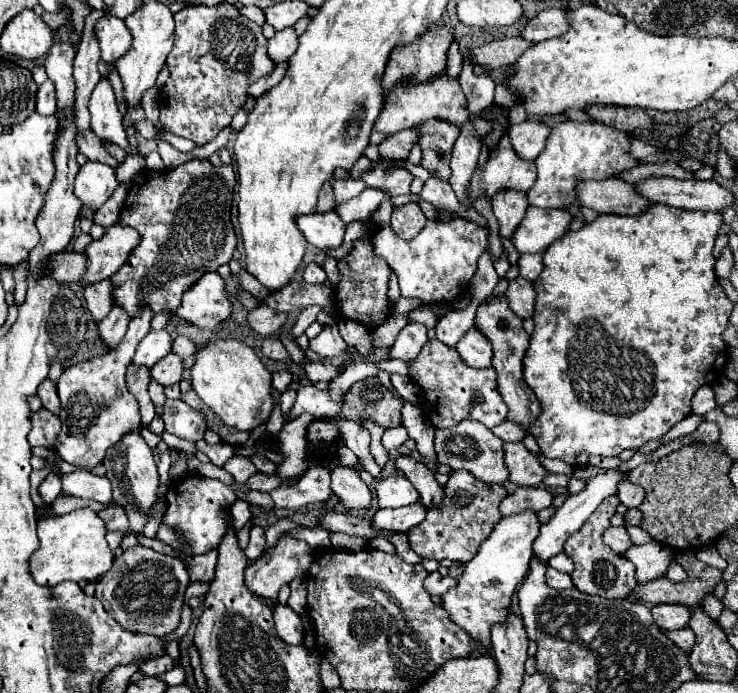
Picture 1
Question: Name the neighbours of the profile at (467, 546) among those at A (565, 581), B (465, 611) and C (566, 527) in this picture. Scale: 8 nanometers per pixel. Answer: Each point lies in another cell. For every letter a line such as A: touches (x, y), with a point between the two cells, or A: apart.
A: apart
B: touches (482, 541)
C: apart

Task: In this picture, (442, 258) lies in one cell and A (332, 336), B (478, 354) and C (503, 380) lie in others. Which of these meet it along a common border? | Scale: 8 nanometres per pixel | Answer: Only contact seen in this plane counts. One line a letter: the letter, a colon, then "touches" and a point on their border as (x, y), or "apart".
A: apart
B: apart
C: apart

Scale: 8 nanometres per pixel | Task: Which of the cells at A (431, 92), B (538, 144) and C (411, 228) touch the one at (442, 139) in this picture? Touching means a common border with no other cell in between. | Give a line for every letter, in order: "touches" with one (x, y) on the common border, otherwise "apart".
A: touches (439, 118)
B: apart
C: apart

